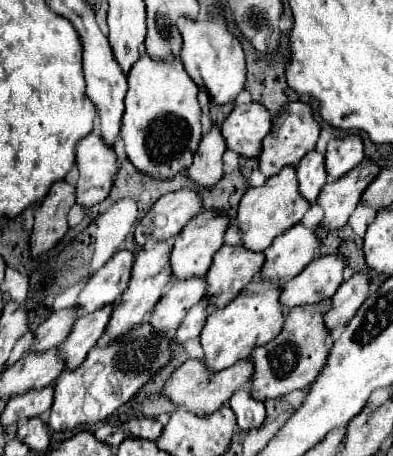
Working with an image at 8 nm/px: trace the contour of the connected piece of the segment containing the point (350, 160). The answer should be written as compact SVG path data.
M359 136L333 138L325 152L325 170L329 180L339 180L363 160L363 142Z

